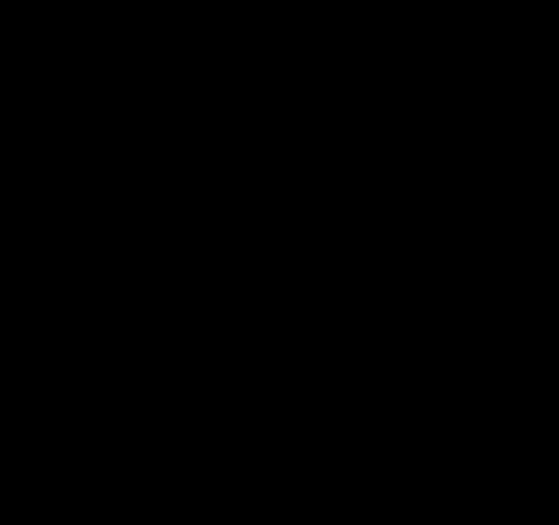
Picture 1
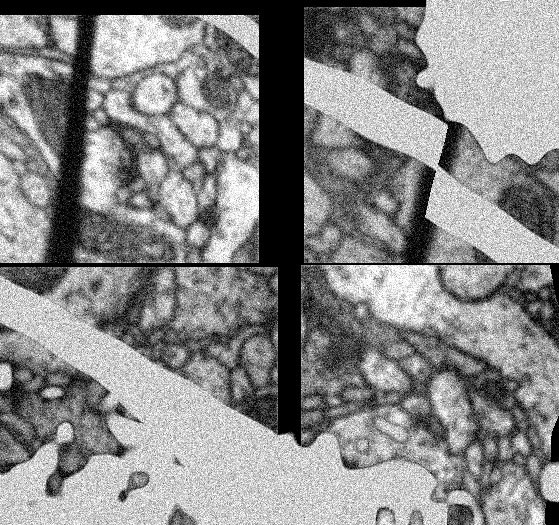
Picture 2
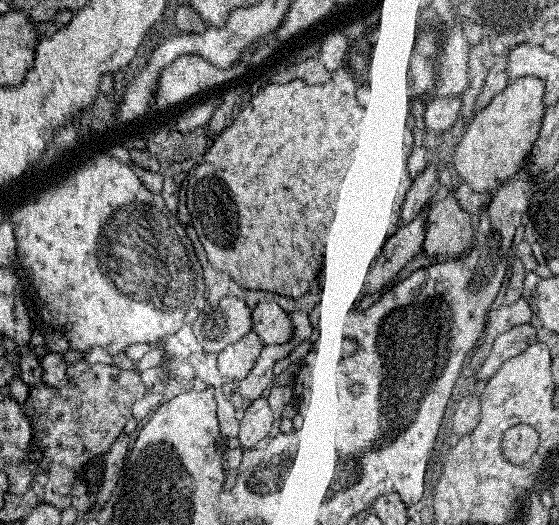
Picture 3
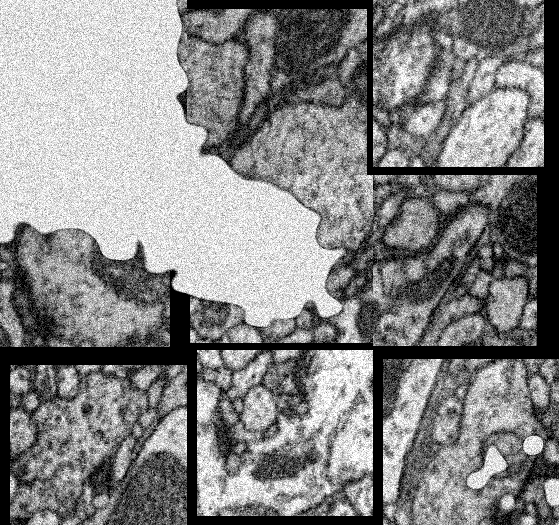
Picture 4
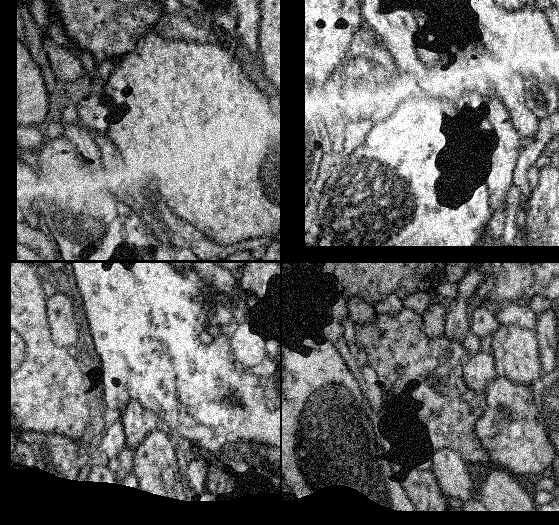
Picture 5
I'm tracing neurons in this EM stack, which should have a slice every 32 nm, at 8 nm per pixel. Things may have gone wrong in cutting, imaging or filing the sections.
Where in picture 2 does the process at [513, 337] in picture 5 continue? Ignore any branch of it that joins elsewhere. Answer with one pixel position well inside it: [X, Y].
[208, 377]

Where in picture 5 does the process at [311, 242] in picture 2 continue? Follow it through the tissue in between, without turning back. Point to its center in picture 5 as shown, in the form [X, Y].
[30, 138]

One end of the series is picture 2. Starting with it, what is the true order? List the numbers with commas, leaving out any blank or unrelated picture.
2, 3, 4, 5

